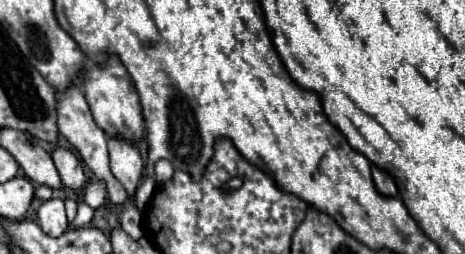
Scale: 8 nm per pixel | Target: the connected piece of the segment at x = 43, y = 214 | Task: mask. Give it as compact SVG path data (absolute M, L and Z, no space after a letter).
M51 198L47 202L43 202L37 210L37 222L43 228L45 234L59 238L67 228L67 216L65 216L65 204L59 198Z

